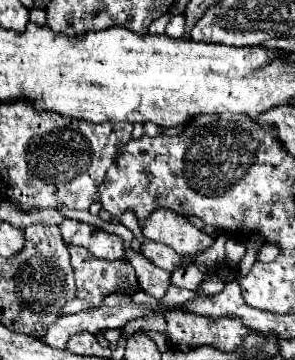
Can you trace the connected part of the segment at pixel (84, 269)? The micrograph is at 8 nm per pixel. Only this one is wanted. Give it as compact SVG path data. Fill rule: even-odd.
M68 246L68 248L78 286L78 298L88 300L94 308L100 306L102 296L112 294L112 290L116 290L118 278L126 278L136 286L134 268L130 264L98 260L86 248L80 246Z

